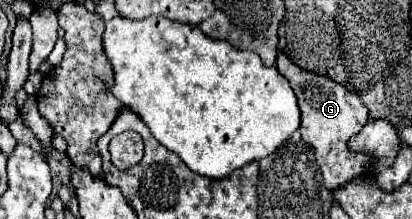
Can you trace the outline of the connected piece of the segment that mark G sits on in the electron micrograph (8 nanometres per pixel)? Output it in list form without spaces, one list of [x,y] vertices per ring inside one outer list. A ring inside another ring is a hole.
[[[278,52],[276,68],[282,76],[286,76],[290,80],[292,90],[296,92],[298,106],[302,110],[302,124],[300,124],[302,140],[314,146],[316,160],[320,164],[320,172],[324,176],[326,188],[334,190],[334,188],[350,182],[352,178],[366,174],[368,166],[370,166],[370,156],[352,154],[346,146],[348,138],[358,134],[362,130],[362,126],[368,122],[368,110],[362,104],[362,100],[356,94],[352,94],[350,90],[346,90],[344,86],[338,86],[334,80],[322,78],[308,70],[302,70],[290,58],[286,58],[284,52]]]

